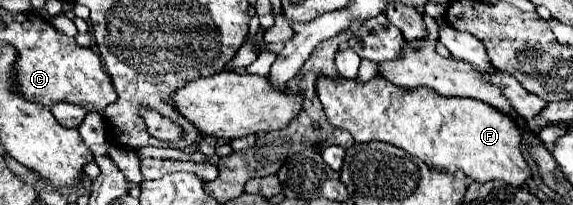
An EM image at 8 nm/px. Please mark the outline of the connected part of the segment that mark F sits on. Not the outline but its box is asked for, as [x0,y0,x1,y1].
[317,75,531,187]

